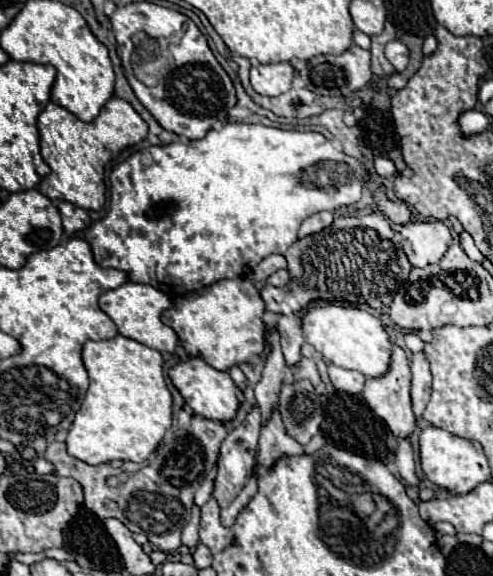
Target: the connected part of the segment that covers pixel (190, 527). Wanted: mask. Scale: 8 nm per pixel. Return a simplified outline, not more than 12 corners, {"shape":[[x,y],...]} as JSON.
{"shape":[[193,508],[181,541],[190,550],[199,544],[200,508]]}

